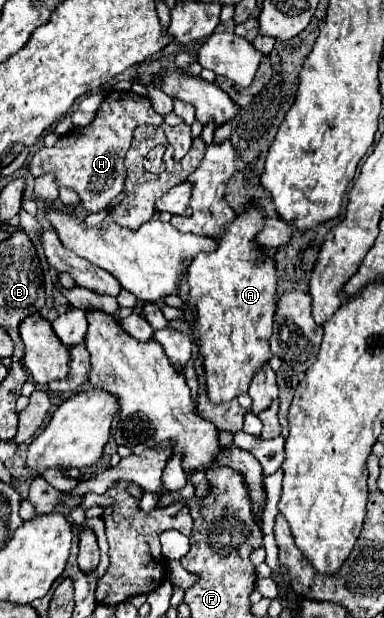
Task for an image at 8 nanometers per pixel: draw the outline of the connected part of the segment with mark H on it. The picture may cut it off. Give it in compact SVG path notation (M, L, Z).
M112 91L104 97L104 101L98 107L96 117L90 125L74 127L66 135L62 135L52 149L42 147L34 153L34 157L28 163L30 175L40 177L44 173L54 173L56 183L60 187L74 189L90 213L98 213L102 209L108 209L110 201L118 193L122 193L124 177L126 177L124 155L130 147L132 131L142 123L144 125L158 125L166 131L168 143L174 147L174 159L176 161L188 153L188 149L192 145L192 135L190 135L188 125L178 125L178 127L166 125L162 115L152 109L152 103L148 97L136 95L132 91L126 91L126 93L124 91Z

